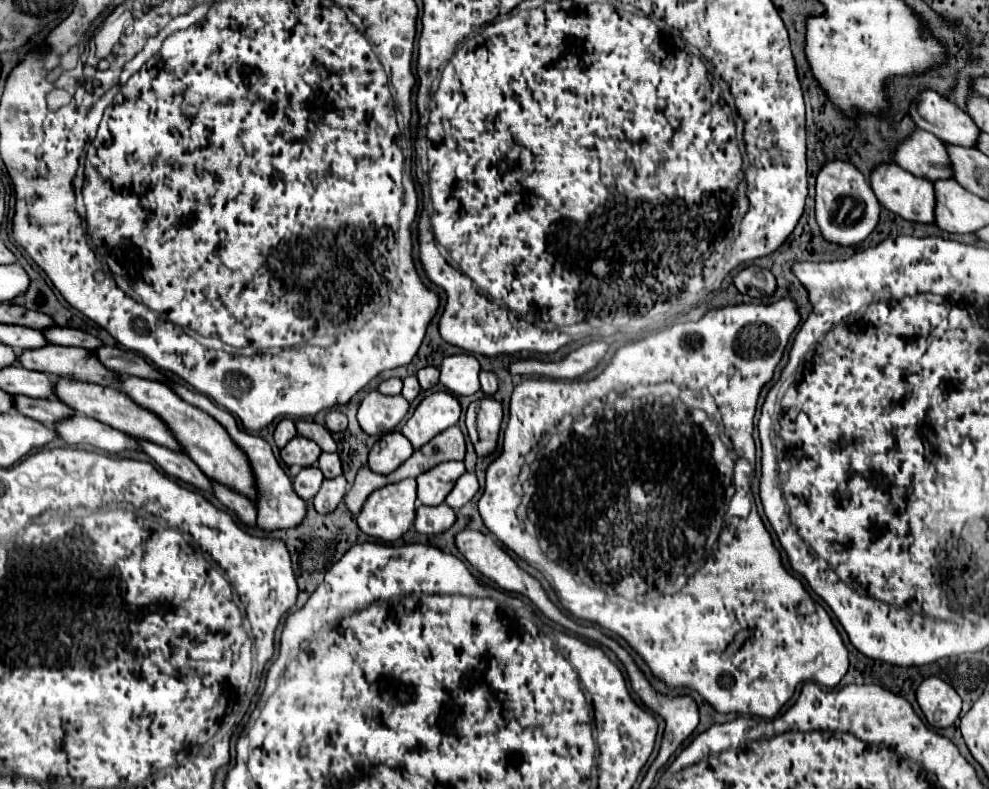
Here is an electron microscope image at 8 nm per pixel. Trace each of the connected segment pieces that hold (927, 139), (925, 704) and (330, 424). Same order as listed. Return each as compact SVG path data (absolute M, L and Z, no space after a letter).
M915 128L905 140L897 142L897 148L893 148L893 162L903 170L931 182L951 178L945 146L939 138L919 128Z
M935 676L921 682L917 688L917 702L933 728L949 728L961 712L959 694Z
M329 412L325 416L325 426L331 430L331 432L343 432L347 428L347 416L341 414L341 412Z

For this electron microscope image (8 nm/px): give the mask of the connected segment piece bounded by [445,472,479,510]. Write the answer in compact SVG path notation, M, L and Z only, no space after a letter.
M465 472L457 482L455 488L449 492L449 496L445 498L445 504L449 504L453 510L459 510L463 504L467 504L479 490L479 482L475 474Z

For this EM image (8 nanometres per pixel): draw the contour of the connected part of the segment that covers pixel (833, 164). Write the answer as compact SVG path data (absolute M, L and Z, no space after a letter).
M829 160L829 164L821 166L815 182L815 214L825 240L841 246L863 242L877 226L879 212L881 206L871 186L867 184L867 178L857 172L853 164L845 164L843 160Z

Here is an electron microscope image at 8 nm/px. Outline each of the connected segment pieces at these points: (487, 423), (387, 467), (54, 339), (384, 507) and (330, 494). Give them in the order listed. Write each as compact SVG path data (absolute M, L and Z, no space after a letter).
M483 396L477 408L477 440L475 440L475 450L479 456L487 456L495 446L499 438L499 426L503 418L503 408L495 398Z
M391 430L383 434L369 452L369 468L377 474L389 474L399 468L413 454L413 446L399 432Z
M55 326L55 328L45 328L41 330L45 340L51 344L63 344L63 346L79 346L79 348L87 348L93 350L97 346L101 346L101 342L97 338L93 338L91 334L85 334L77 328L65 328L65 326Z
M401 480L397 484L389 484L385 488L379 488L377 492L371 492L367 502L363 504L359 516L357 516L357 524L359 528L367 534L373 536L377 540L385 540L385 542L393 542L397 538L401 538L409 526L415 520L415 480Z
M337 476L337 478L331 478L331 480L323 480L321 490L313 498L315 510L319 514L333 512L337 508L337 504L343 500L345 492L347 492L347 480L343 476Z

